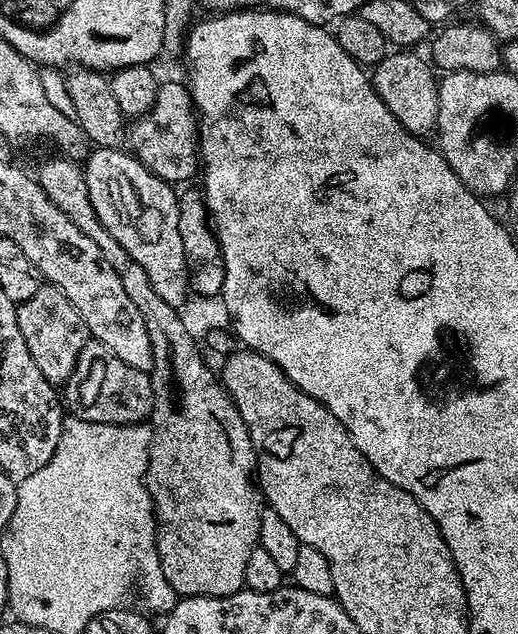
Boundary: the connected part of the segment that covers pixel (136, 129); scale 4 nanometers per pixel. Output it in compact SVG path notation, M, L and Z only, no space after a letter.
M163 81L158 96L148 113L143 114L129 127L128 146L135 158L139 158L160 180L171 184L186 182L200 170L200 119L185 81Z

